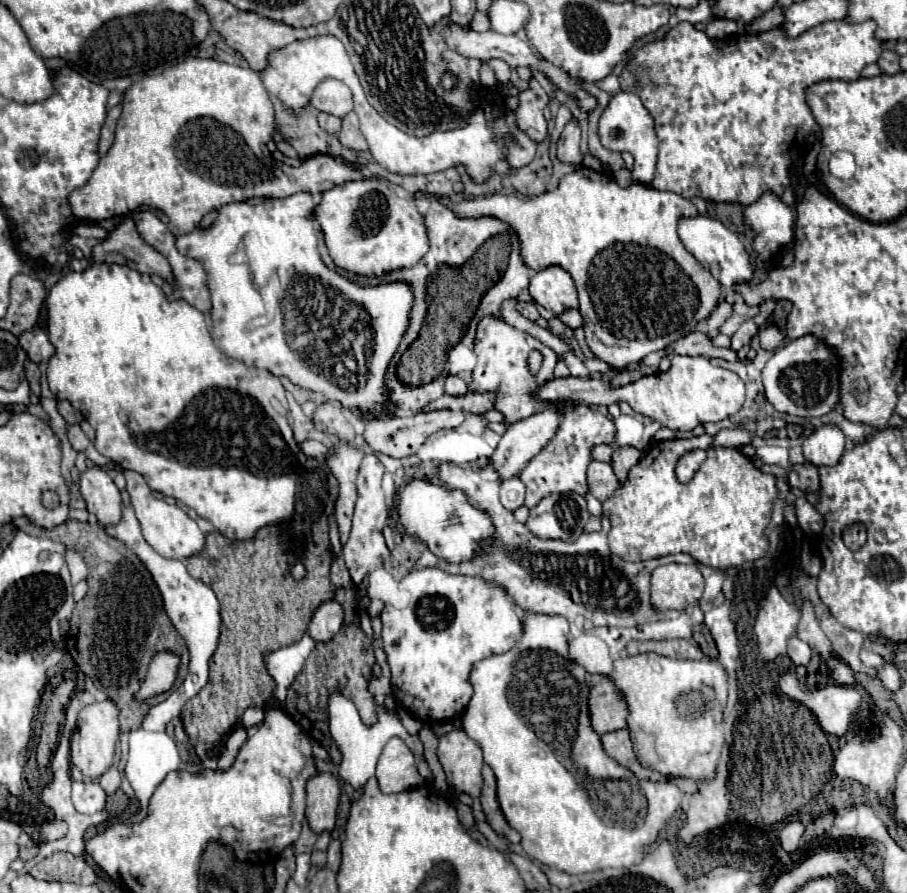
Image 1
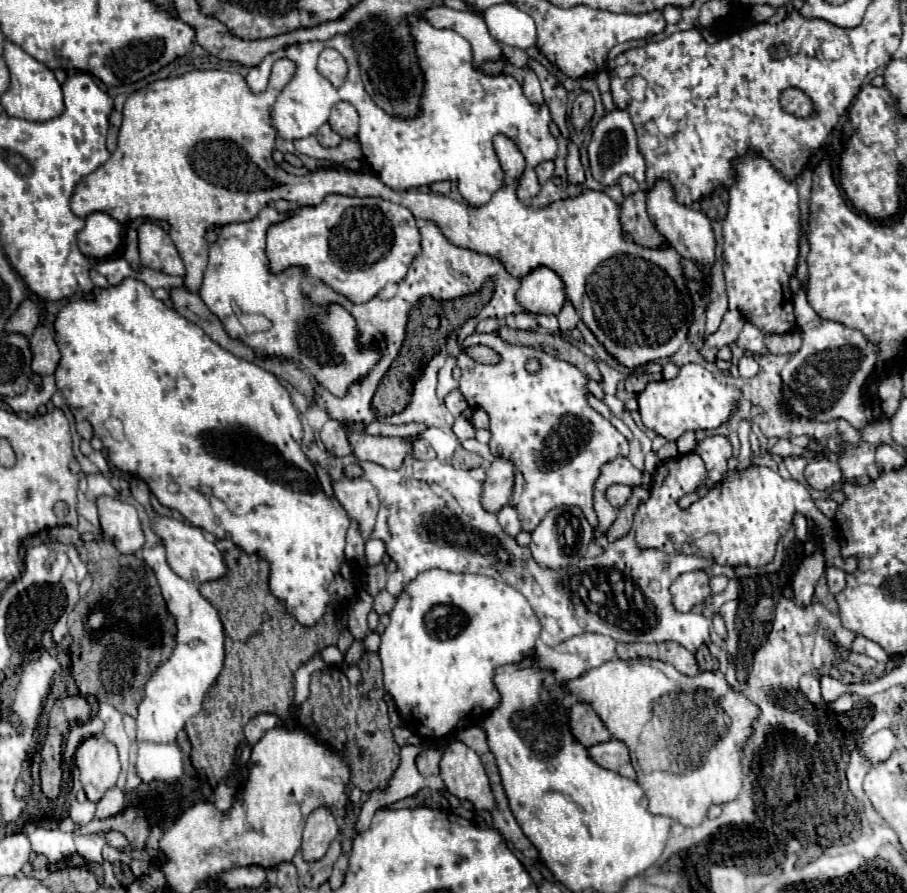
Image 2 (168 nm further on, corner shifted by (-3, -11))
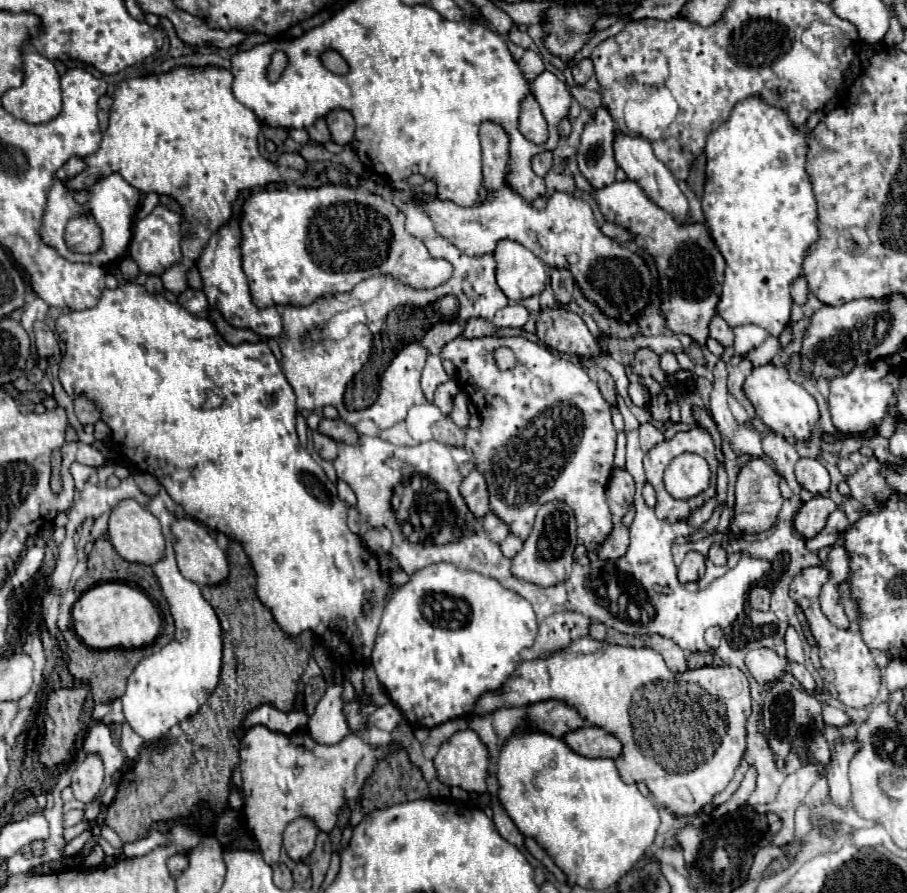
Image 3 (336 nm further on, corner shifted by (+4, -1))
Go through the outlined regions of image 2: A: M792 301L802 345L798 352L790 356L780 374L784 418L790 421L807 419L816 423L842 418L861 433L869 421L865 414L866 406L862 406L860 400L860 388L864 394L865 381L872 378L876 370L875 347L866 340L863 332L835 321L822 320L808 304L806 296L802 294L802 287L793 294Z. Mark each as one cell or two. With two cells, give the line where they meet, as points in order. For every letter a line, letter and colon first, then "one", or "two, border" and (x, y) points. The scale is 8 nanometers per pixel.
A: one

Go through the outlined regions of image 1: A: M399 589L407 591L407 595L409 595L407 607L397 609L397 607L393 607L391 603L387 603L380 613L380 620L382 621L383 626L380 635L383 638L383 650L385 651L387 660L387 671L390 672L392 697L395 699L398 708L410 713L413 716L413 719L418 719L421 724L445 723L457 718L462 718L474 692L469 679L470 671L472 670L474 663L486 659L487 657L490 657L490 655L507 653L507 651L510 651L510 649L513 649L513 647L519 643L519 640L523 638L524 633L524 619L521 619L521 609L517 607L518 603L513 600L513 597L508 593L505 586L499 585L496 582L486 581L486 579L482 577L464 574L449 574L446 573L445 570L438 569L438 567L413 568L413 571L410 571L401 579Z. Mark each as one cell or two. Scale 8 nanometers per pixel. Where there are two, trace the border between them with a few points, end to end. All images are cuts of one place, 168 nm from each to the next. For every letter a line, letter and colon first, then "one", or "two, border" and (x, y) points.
A: one

